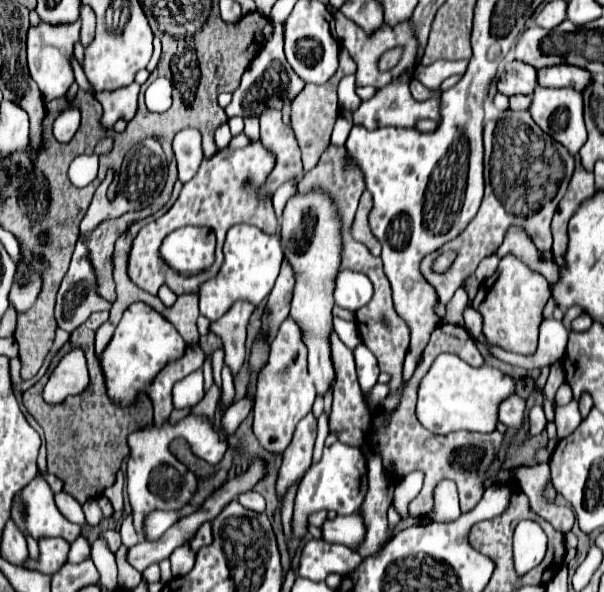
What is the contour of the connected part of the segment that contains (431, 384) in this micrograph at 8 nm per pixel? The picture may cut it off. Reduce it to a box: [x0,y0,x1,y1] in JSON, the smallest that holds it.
[417,354,517,434]

